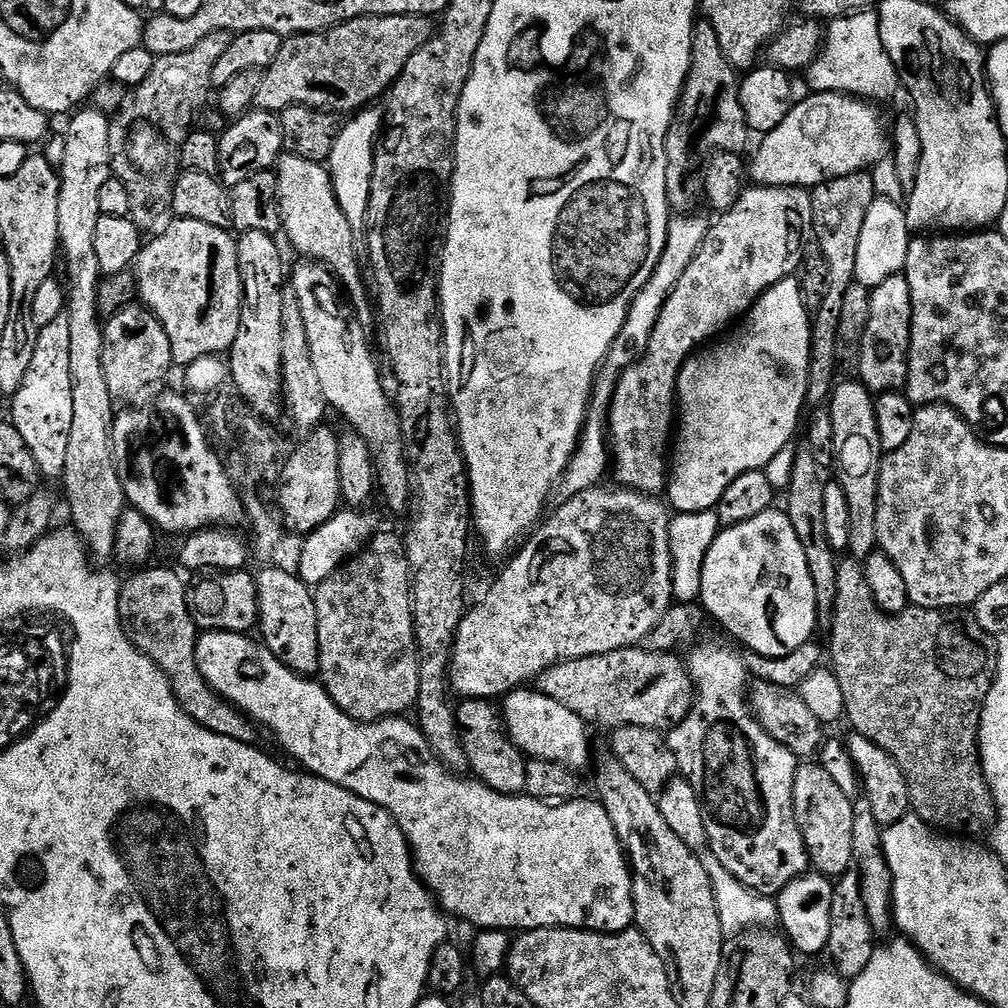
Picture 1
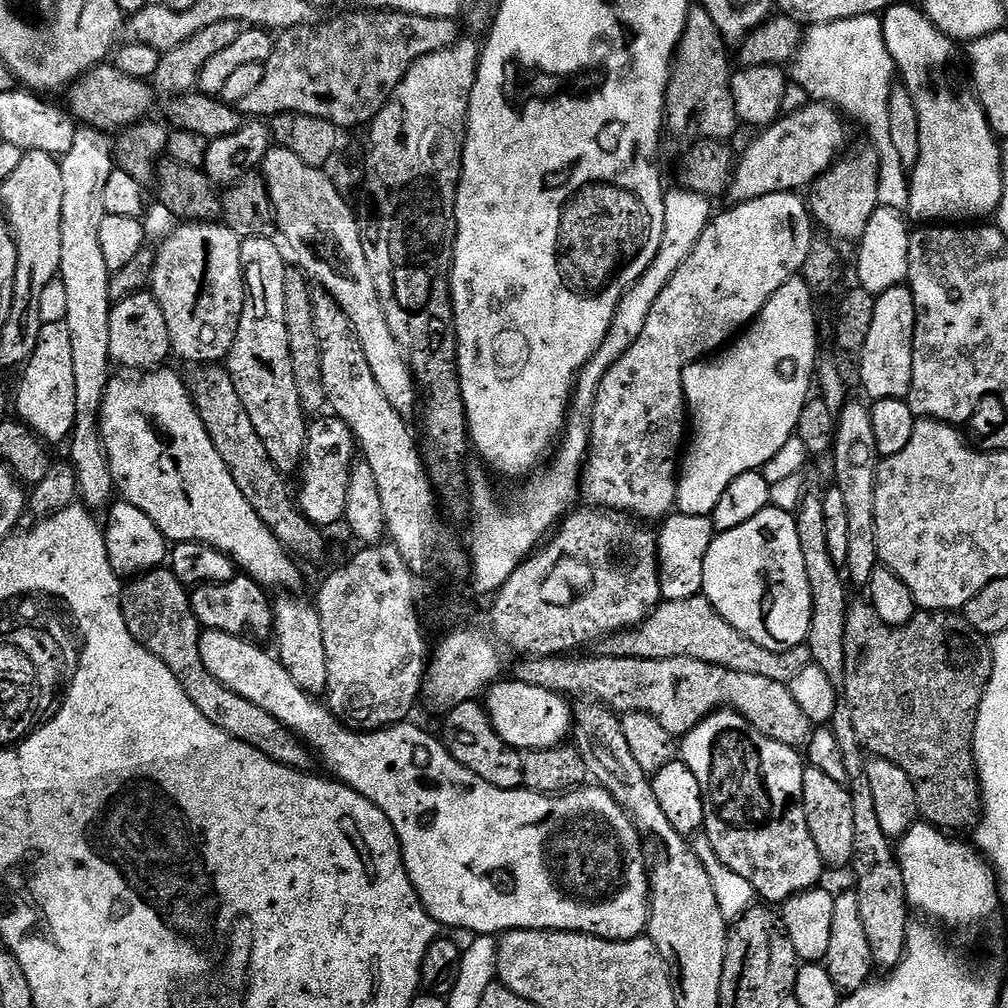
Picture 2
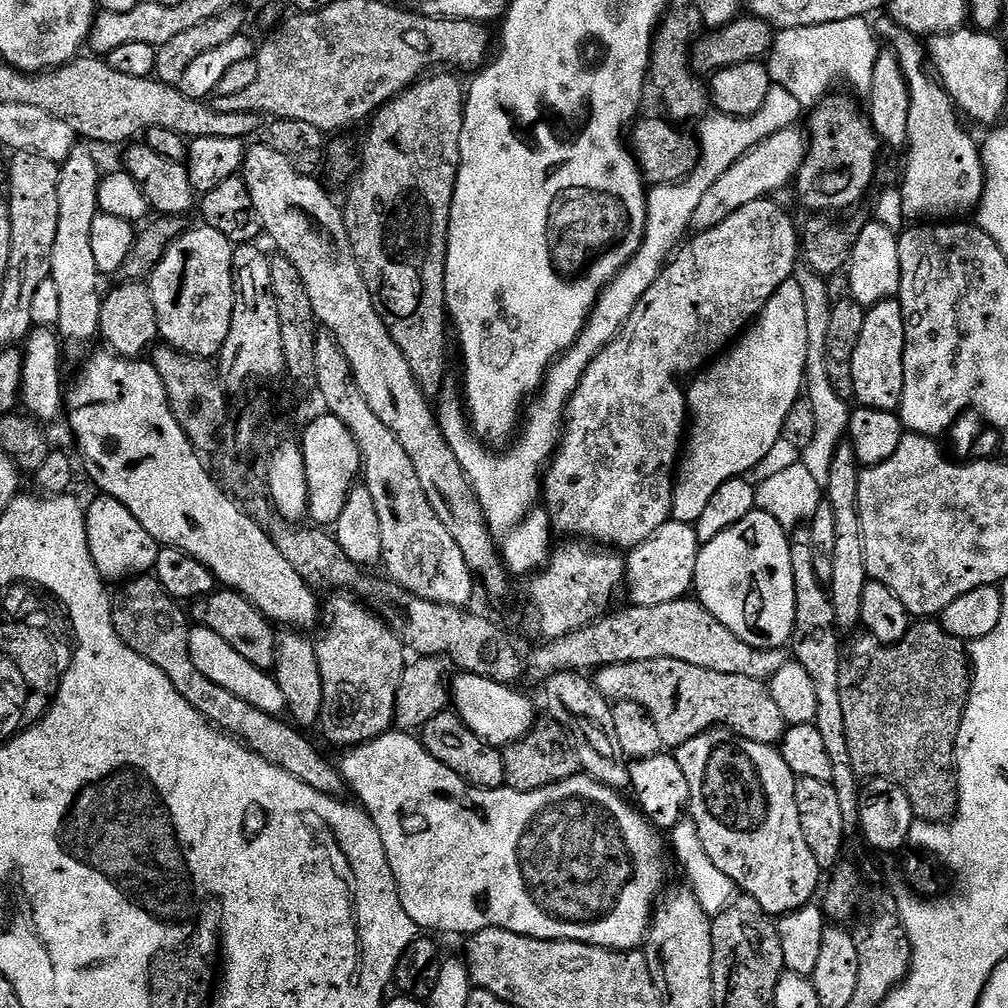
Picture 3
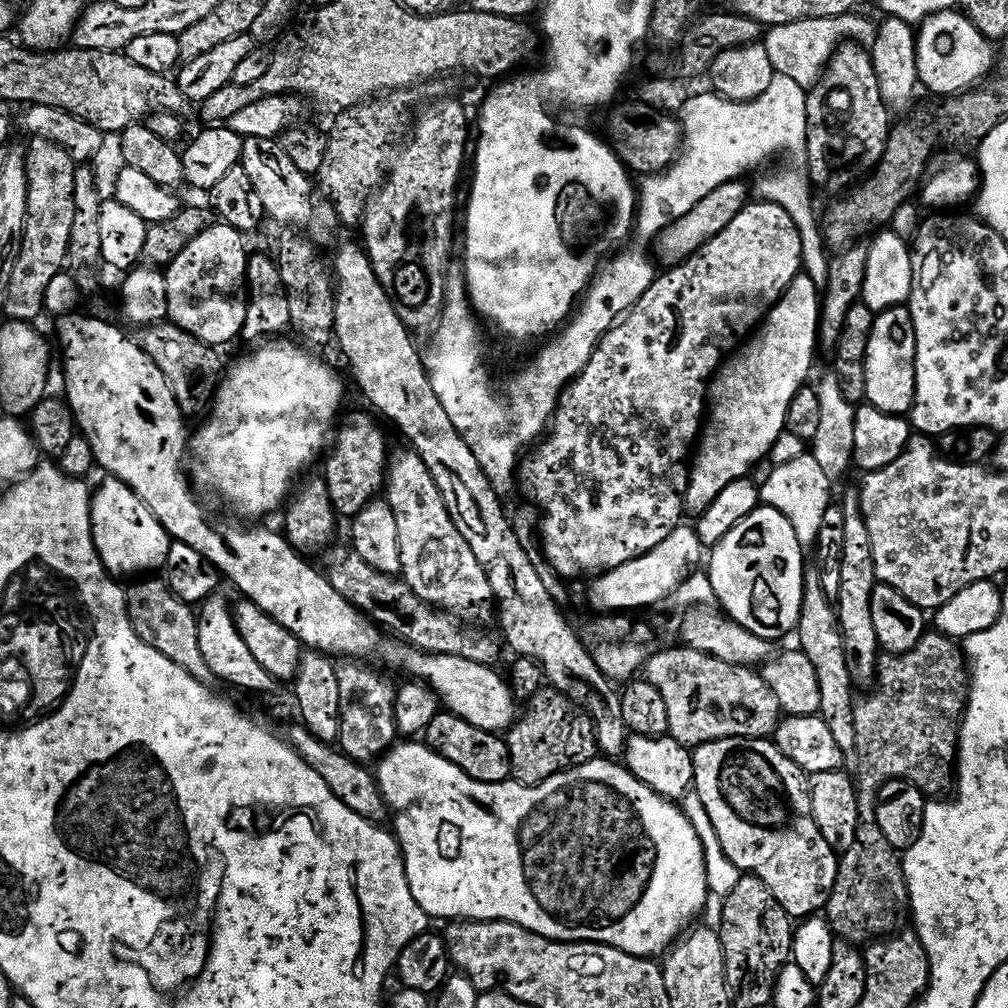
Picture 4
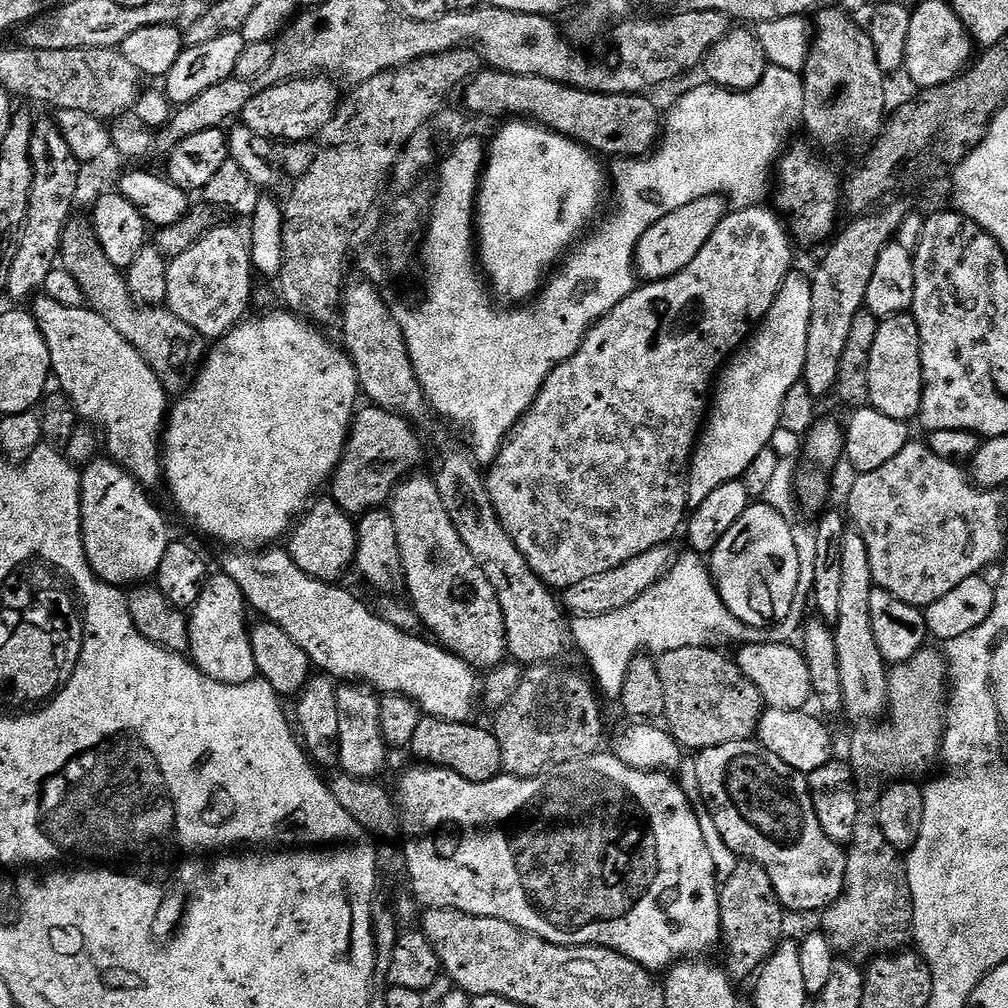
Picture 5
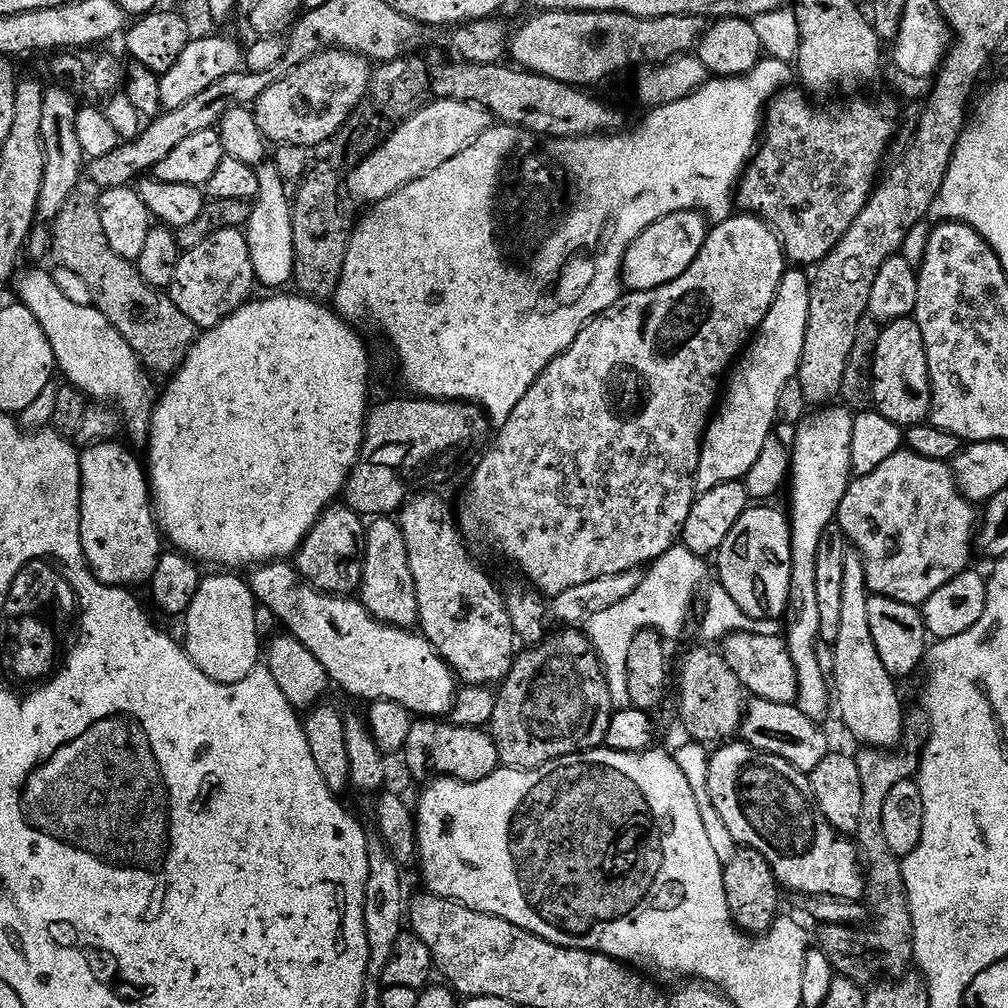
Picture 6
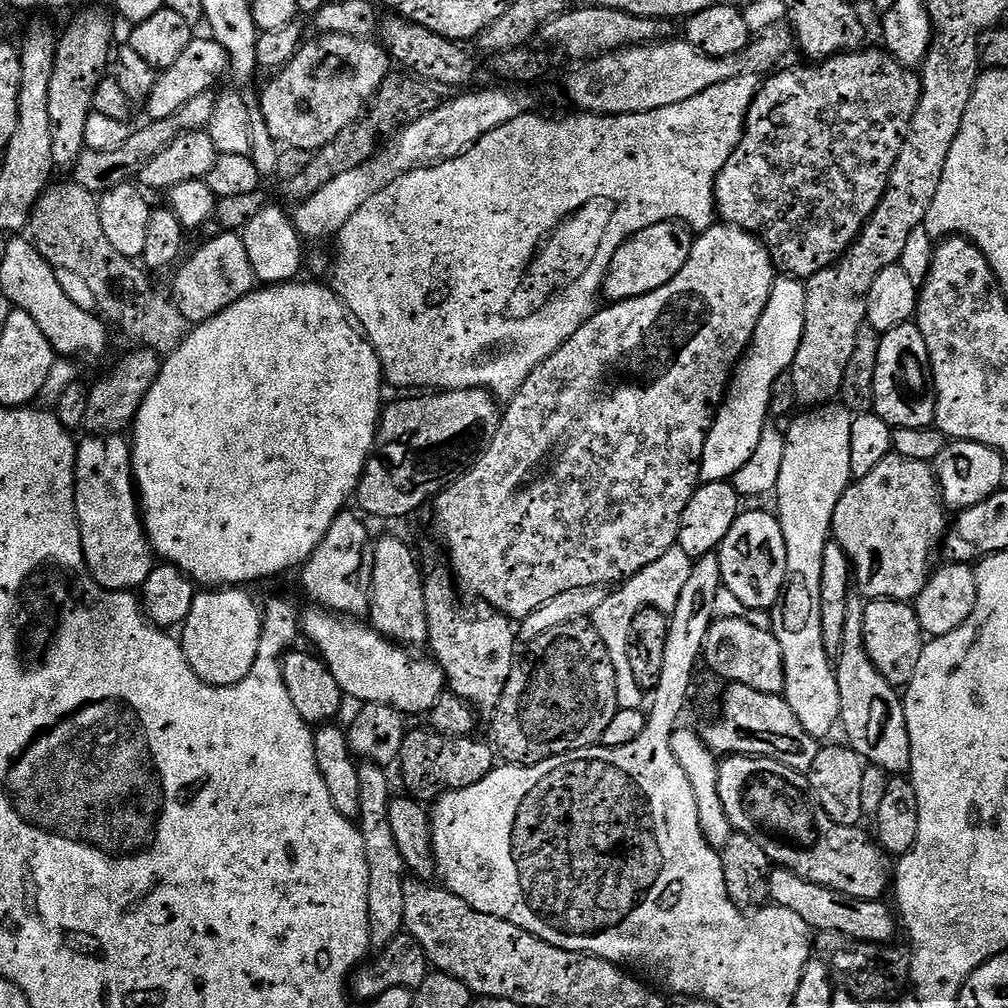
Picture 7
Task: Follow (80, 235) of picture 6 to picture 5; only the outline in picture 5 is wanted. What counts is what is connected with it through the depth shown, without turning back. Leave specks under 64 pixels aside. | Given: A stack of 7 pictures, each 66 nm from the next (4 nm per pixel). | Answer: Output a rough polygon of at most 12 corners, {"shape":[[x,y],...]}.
{"shape":[[72,218],[59,263],[142,354],[187,392],[206,337],[167,306],[138,306],[91,219]]}

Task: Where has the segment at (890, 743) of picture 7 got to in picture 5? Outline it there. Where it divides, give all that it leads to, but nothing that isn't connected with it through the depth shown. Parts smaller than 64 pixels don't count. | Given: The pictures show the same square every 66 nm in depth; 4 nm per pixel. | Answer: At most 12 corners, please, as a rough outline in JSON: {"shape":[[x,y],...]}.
{"shape":[[842,538],[834,633],[843,711],[856,722],[888,710],[890,668],[870,623],[870,553]]}

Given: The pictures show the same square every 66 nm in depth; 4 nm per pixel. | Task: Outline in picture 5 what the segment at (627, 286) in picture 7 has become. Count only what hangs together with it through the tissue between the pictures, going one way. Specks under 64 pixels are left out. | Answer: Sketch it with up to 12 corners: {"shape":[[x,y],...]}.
{"shape":[[723,195],[654,222],[636,247],[644,282],[690,266],[726,215]]}

